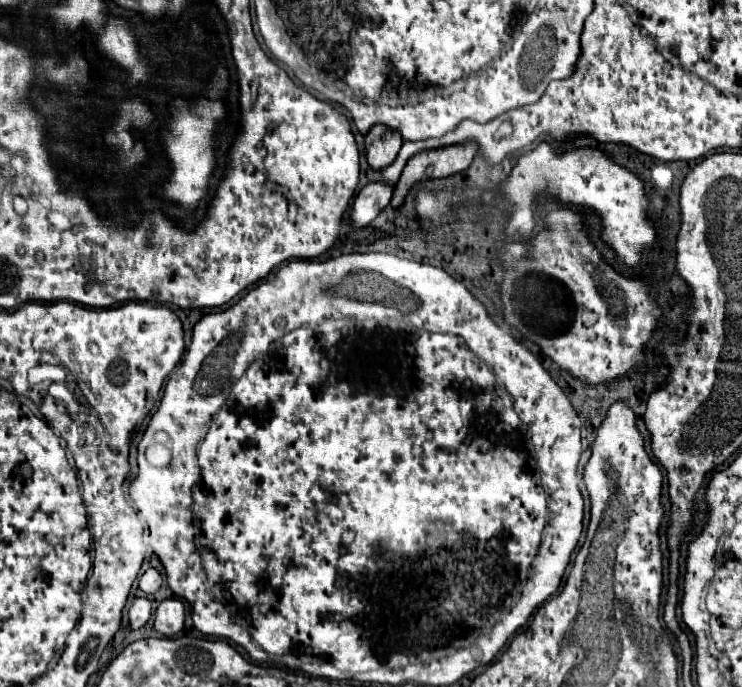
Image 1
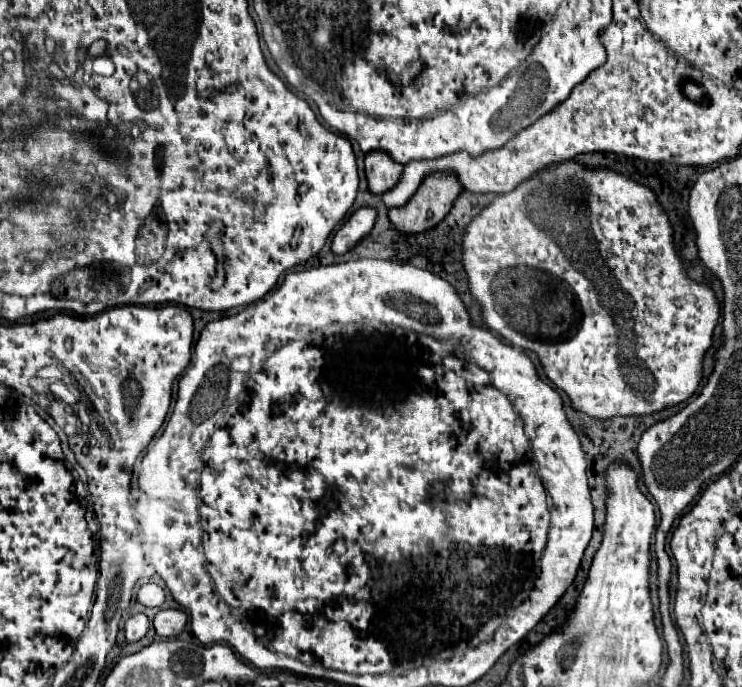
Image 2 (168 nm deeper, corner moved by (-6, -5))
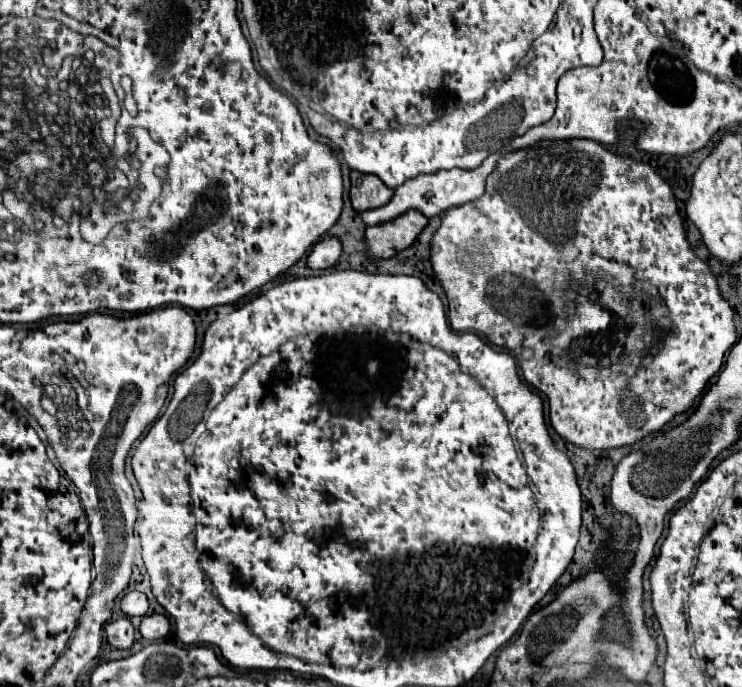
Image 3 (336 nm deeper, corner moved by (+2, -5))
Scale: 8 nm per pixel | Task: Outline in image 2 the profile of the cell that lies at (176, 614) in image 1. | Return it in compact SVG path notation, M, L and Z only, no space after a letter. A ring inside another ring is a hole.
M160 610L154 618L156 634L162 638L176 638L186 626L186 614L182 610Z

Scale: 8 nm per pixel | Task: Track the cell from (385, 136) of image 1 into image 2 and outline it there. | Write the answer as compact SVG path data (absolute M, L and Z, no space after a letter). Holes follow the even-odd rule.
M368 154L364 160L364 172L366 172L366 180L368 180L368 190L376 196L392 190L400 176L402 176L404 166L396 166L396 162L392 162L388 158L388 154Z

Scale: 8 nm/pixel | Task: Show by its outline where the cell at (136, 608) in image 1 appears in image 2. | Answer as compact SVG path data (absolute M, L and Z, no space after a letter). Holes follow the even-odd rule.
M136 614L132 618L126 620L124 626L124 636L128 642L138 642L140 638L144 638L148 632L148 618L146 614Z

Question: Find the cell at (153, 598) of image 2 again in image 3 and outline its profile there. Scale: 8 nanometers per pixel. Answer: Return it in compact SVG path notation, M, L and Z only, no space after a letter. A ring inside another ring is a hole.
M132 590L122 598L122 612L128 616L144 616L150 608L150 602L144 592Z

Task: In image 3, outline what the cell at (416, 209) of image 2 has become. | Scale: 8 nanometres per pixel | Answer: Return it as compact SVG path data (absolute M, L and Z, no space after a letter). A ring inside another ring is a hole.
M408 210L408 214L402 214L400 218L394 218L392 222L382 222L380 226L366 228L366 244L368 254L374 258L390 258L396 252L408 248L416 236L424 230L428 224L428 218L424 218L416 210Z

